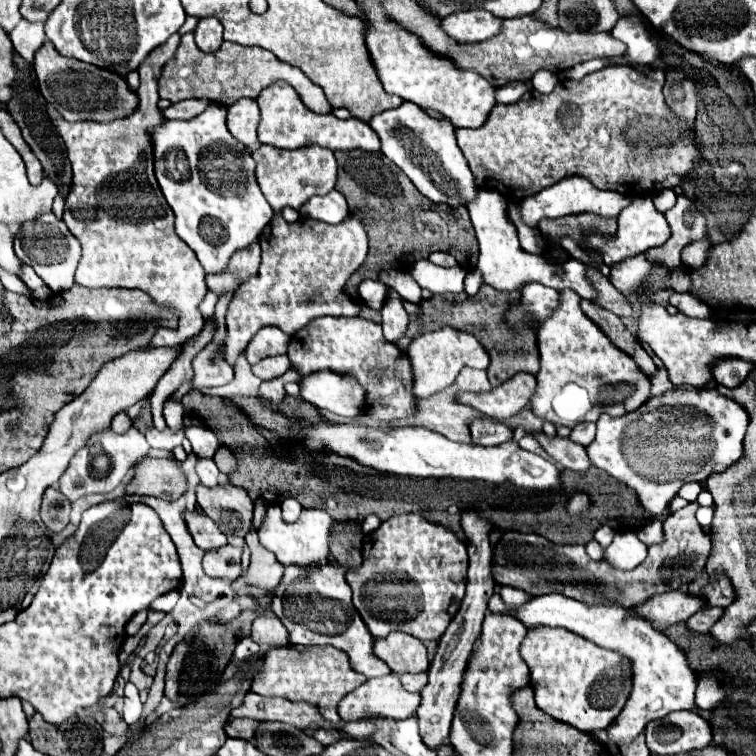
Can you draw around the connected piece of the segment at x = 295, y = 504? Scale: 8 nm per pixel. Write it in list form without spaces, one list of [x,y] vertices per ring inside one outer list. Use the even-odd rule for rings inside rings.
[[[286,498],[286,500],[280,504],[280,508],[282,508],[282,520],[284,520],[284,522],[296,522],[296,518],[298,518],[300,512],[302,512],[302,506],[300,506],[300,502],[298,502],[296,498]]]

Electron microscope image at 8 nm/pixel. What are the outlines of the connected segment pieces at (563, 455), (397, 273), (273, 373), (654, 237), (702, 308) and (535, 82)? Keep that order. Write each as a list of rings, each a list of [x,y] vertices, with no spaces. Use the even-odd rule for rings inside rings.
[[[534,430],[534,438],[564,468],[568,470],[588,470],[590,468],[586,448],[580,444],[574,444],[570,438],[560,438],[558,434],[546,436],[542,430]]]
[[[397,269],[386,270],[380,272],[378,280],[382,280],[382,284],[386,284],[388,288],[396,290],[402,296],[402,300],[406,302],[414,302],[418,304],[422,300],[422,290],[416,284],[410,273]]]
[[[274,356],[274,358],[266,358],[266,360],[258,362],[258,364],[254,364],[252,370],[254,370],[254,374],[256,374],[258,378],[262,378],[262,380],[272,380],[272,378],[282,376],[282,374],[288,370],[288,366],[290,366],[288,356]]]
[[[636,196],[630,202],[630,206],[626,206],[618,214],[618,228],[616,228],[614,236],[602,236],[598,232],[584,232],[584,246],[586,246],[586,250],[596,252],[606,266],[614,266],[614,264],[618,264],[630,256],[646,252],[648,248],[662,246],[668,238],[670,238],[668,222],[666,222],[664,214],[660,214],[654,208],[652,198],[650,196]]]
[[[672,294],[670,304],[690,318],[710,318],[712,316],[710,306],[706,306],[702,300],[694,298],[692,294]]]
[[[538,70],[530,82],[538,92],[550,94],[554,90],[554,86],[558,84],[558,74],[554,74],[550,70]]]

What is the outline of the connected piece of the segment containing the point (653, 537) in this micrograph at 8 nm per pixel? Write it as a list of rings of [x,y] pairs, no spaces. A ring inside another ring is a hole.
[[[652,520],[650,524],[646,524],[646,528],[642,528],[642,530],[638,532],[638,538],[640,538],[644,544],[648,544],[648,546],[660,544],[660,542],[664,540],[664,534],[662,534],[662,522]]]

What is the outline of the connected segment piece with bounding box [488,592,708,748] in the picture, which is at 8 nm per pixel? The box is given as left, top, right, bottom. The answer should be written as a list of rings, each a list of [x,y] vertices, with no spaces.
[[[492,594],[488,602],[488,612],[492,614],[510,614],[512,618],[520,618],[520,622],[526,626],[526,630],[538,628],[538,626],[562,626],[568,628],[584,638],[590,638],[594,644],[618,650],[622,656],[632,660],[634,666],[634,688],[632,694],[622,708],[622,712],[616,718],[616,724],[608,726],[608,738],[610,748],[618,748],[620,742],[630,742],[638,734],[644,732],[644,726],[650,720],[664,718],[668,712],[674,710],[690,710],[708,720],[708,714],[702,712],[694,702],[694,690],[696,690],[696,674],[688,664],[688,656],[684,650],[672,642],[668,636],[656,632],[646,620],[638,618],[632,608],[622,608],[618,604],[600,604],[600,606],[588,606],[584,602],[566,598],[562,594],[544,594],[536,596],[530,602],[510,608],[504,604],[500,594]]]

